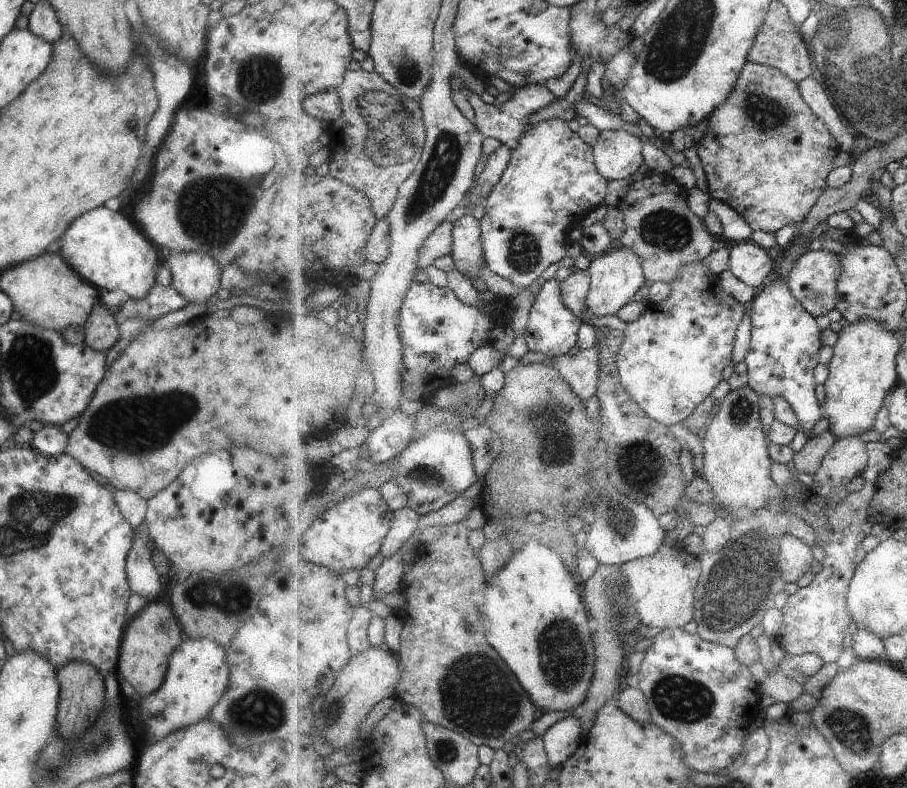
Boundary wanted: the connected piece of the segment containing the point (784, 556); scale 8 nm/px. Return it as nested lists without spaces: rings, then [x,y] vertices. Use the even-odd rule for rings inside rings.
[[[786,533],[775,541],[779,547],[776,555],[777,566],[783,580],[794,583],[810,572],[815,558],[813,558],[813,550],[802,539]]]

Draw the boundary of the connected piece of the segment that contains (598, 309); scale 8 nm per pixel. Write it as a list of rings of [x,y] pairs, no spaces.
[[[631,248],[607,250],[604,255],[593,260],[588,271],[590,272],[590,292],[587,308],[599,318],[616,315],[623,306],[627,306],[633,300],[633,296],[643,286],[649,285],[644,274],[642,259]]]

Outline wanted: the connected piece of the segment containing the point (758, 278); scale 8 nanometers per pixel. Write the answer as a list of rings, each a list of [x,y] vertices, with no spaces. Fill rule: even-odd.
[[[750,241],[737,243],[730,252],[730,272],[748,286],[761,290],[774,274],[773,260],[757,243]]]

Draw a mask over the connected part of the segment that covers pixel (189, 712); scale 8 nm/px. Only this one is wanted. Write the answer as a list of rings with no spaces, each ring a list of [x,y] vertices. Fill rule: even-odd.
[[[184,637],[169,654],[164,680],[158,690],[149,694],[142,703],[141,722],[147,725],[147,735],[161,740],[173,730],[186,728],[206,718],[228,686],[228,667],[223,647],[212,638]]]

